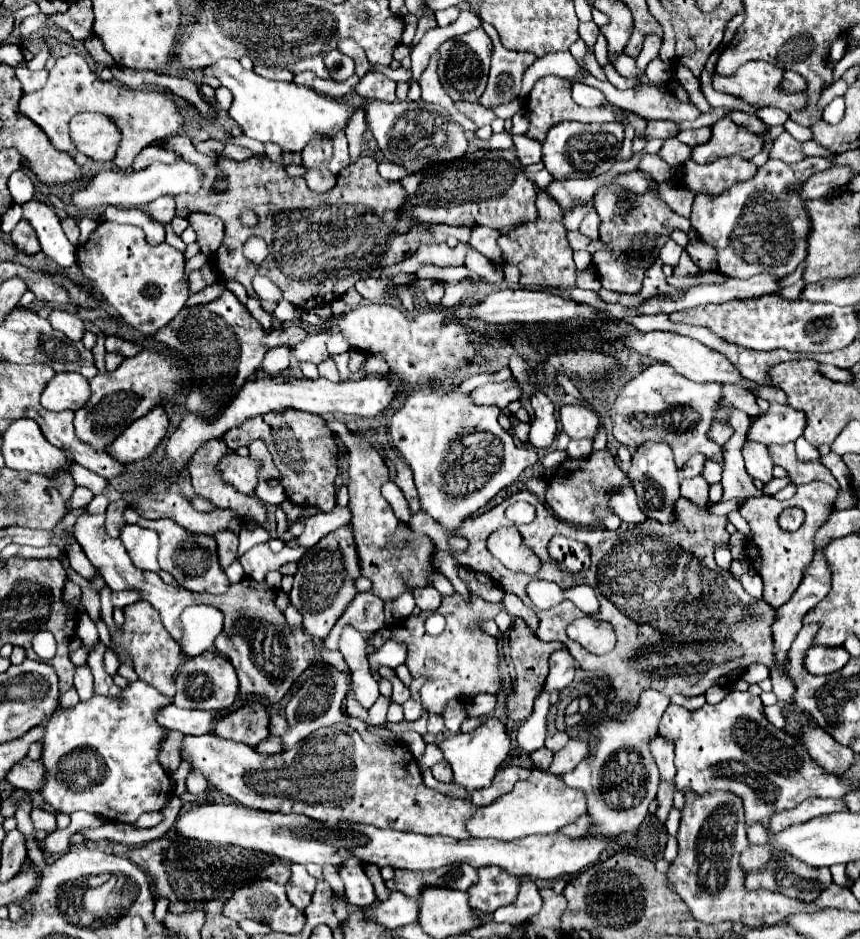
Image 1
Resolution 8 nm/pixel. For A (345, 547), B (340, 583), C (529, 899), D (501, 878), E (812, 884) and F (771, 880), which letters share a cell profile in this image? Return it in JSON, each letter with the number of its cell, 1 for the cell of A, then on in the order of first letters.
{"A":1,"B":1,"C":2,"D":3,"E":4,"F":4}

